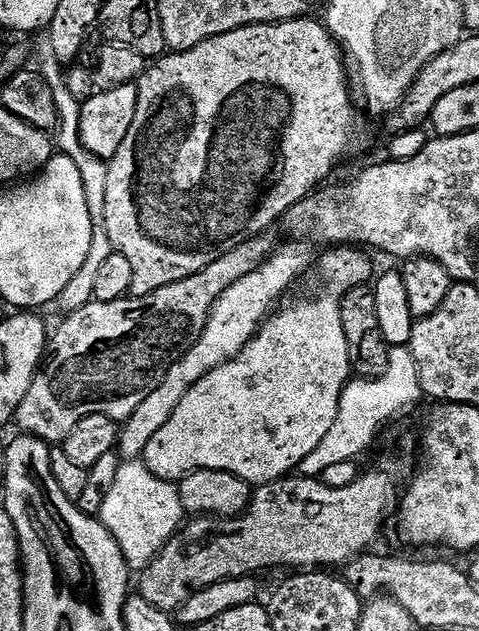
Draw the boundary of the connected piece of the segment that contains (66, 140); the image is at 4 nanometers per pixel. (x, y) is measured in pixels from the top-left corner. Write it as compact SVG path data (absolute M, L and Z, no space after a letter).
M42 39L38 45L38 61L42 78L52 87L52 96L56 98L56 111L58 112L58 128L56 130L56 149L59 154L72 158L76 167L80 167L80 175L84 179L84 193L88 195L88 211L92 215L92 251L88 251L88 259L84 259L84 267L72 275L72 283L60 291L56 302L56 309L62 315L74 313L80 307L89 305L94 300L94 288L96 287L96 275L100 271L100 266L108 260L108 255L112 252L110 240L108 239L108 227L104 219L104 203L108 195L108 171L109 164L102 160L92 151L84 147L84 142L80 137L80 115L82 106L79 101L72 99L72 95L66 86L66 75L64 67L56 59L56 51L52 51L52 43L48 39Z

